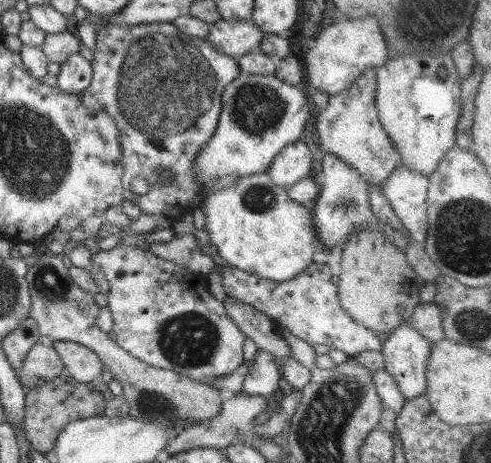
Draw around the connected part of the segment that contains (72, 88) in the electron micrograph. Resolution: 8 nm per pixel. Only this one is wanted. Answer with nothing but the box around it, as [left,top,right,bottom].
[57,52,93,94]

